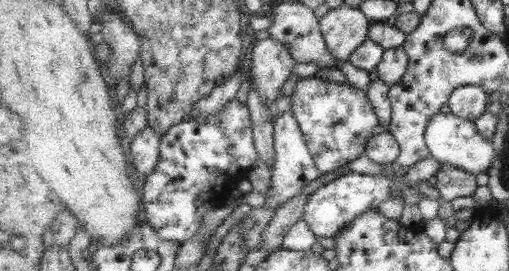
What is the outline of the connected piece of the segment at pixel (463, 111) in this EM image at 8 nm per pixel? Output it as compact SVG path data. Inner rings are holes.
M460 86L452 92L448 106L453 114L475 121L490 109L487 101L490 94L480 86Z

